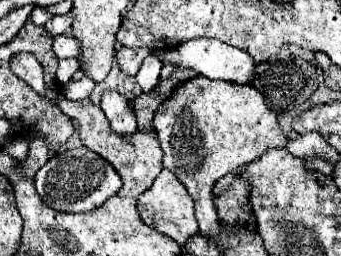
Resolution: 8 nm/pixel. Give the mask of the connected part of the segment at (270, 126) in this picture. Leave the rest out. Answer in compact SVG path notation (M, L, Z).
M196 76L176 86L170 98L156 110L154 128L164 150L164 168L184 182L194 200L200 234L206 238L218 238L220 234L218 214L212 204L214 184L230 172L240 172L268 148L284 148L288 142L276 114L268 110L264 96L252 84L238 86L206 76Z

